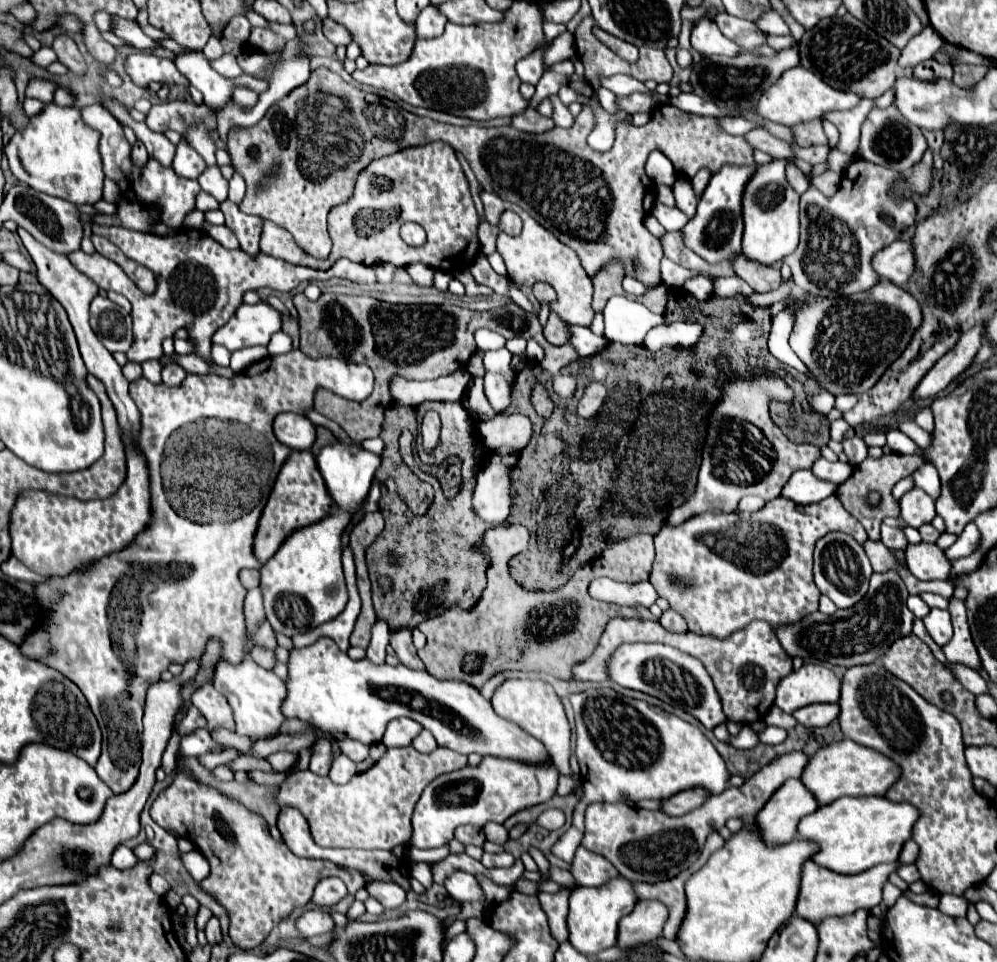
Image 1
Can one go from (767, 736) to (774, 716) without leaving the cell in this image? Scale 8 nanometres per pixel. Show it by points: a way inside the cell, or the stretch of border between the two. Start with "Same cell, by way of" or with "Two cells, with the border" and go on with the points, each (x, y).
Two cells, with the border (767, 726), (774, 725), (777, 727), (782, 727), (783, 729), (786, 729), (789, 733)

